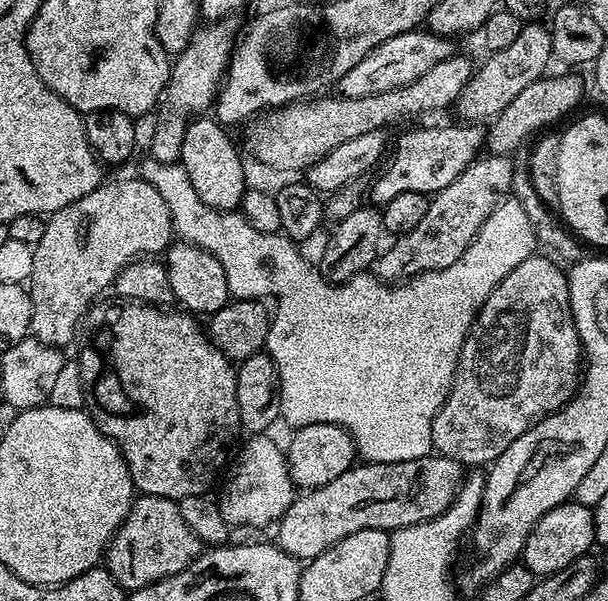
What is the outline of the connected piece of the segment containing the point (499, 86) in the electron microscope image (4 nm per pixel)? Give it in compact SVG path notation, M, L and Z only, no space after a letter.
M527 22L522 27L520 37L516 44L509 48L495 50L489 55L483 66L479 65L474 71L473 77L460 94L456 103L456 111L463 123L486 124L494 119L497 114L504 112L512 100L523 88L528 88L538 78L547 73L546 70L552 63L554 53L552 52L552 36L550 30L542 22Z

